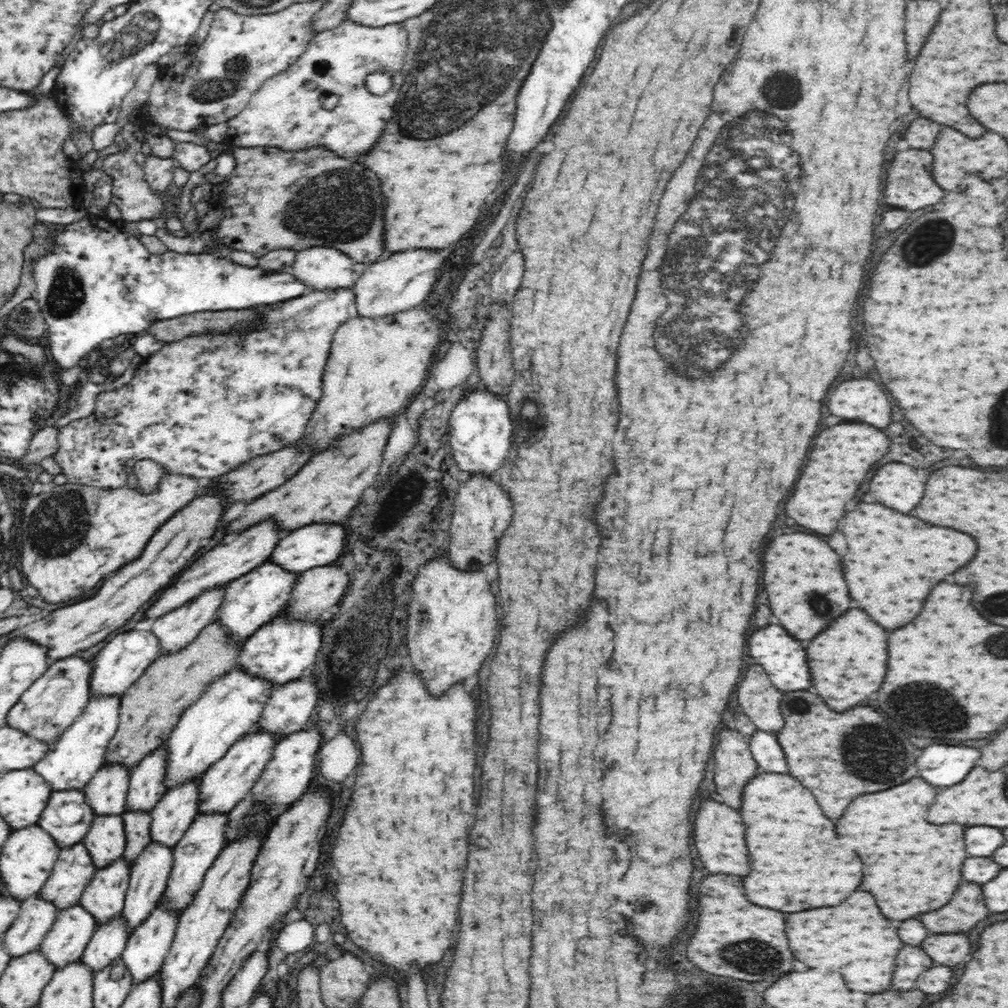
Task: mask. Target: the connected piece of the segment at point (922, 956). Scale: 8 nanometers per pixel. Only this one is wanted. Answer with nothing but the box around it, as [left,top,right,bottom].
[892,946,934,992]

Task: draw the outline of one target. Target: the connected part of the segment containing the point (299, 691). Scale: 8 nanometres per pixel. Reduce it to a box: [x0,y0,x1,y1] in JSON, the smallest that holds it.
[257,670,318,740]

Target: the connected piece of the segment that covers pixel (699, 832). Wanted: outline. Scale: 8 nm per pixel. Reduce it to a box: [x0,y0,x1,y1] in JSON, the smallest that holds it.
[694,800,750,876]

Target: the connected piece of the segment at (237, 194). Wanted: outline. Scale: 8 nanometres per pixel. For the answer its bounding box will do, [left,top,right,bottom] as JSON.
[213,146,384,264]

